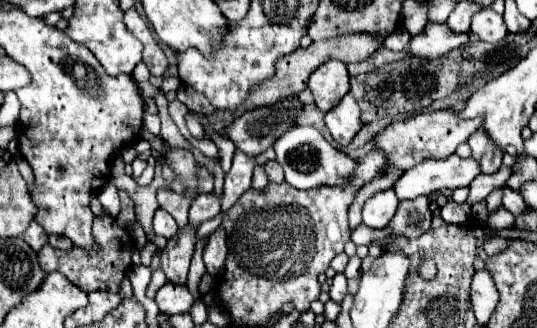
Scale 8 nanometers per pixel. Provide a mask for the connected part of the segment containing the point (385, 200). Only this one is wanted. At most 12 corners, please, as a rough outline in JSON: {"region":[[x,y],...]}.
{"region":[[392,189],[364,203],[362,223],[384,229],[392,221],[398,197]]}

